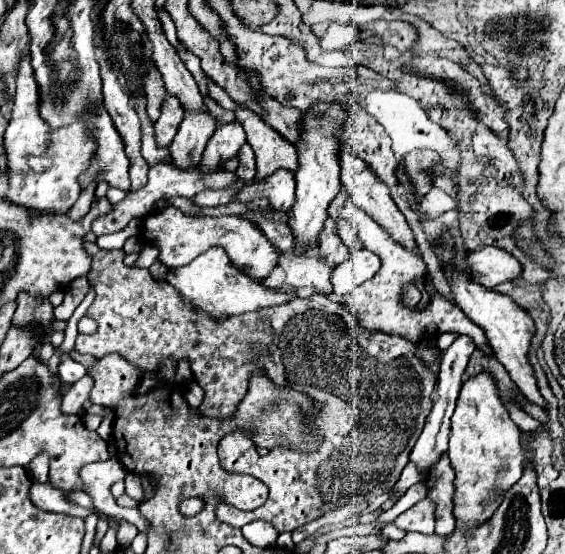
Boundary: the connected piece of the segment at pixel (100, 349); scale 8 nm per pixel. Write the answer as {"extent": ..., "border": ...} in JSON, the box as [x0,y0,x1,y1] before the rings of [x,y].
{"extent":[75,240,435,532],"border":[[[83,240],[87,254],[91,254],[91,270],[87,274],[89,284],[95,290],[95,300],[87,308],[85,316],[97,322],[97,332],[79,334],[75,342],[75,350],[79,354],[91,354],[101,358],[109,352],[119,352],[135,366],[153,372],[159,358],[175,356],[177,360],[187,356],[191,360],[191,370],[205,390],[205,400],[199,406],[203,414],[231,414],[235,406],[243,400],[247,392],[249,376],[255,368],[263,368],[267,376],[281,386],[289,386],[301,390],[329,408],[325,416],[325,440],[315,454],[297,454],[293,450],[275,448],[267,456],[259,456],[255,444],[251,442],[251,432],[237,428],[223,436],[219,442],[219,462],[229,474],[247,474],[263,480],[269,486],[269,498],[263,506],[241,512],[227,502],[217,504],[217,518],[231,526],[243,528],[253,520],[267,520],[275,526],[277,532],[293,532],[295,528],[313,522],[327,514],[327,510],[335,510],[335,506],[347,506],[347,502],[357,498],[359,486],[359,502],[369,502],[377,496],[387,494],[393,484],[399,480],[401,470],[407,464],[407,454],[411,454],[411,446],[415,446],[415,438],[419,438],[419,430],[431,412],[431,392],[435,376],[423,362],[419,362],[415,354],[415,344],[405,338],[397,338],[383,332],[369,332],[359,326],[357,318],[343,306],[333,302],[327,294],[313,294],[311,298],[295,298],[283,306],[263,308],[259,312],[241,314],[235,318],[227,318],[217,322],[205,314],[191,310],[189,304],[181,300],[181,296],[173,290],[171,284],[153,280],[149,270],[127,266],[123,250],[99,250],[97,244]]]}

